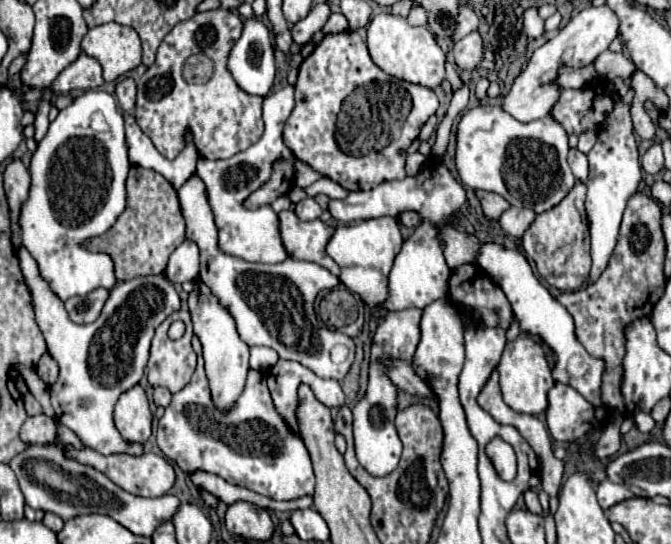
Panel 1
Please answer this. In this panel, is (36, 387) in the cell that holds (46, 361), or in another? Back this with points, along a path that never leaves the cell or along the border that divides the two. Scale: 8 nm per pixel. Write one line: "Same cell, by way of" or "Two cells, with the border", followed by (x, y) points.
Two cells, with the border (34, 367), (36, 373), (38, 374), (38, 377), (40, 377), (40, 379), (42, 379), (42, 381), (46, 384), (46, 387), (49, 388)

